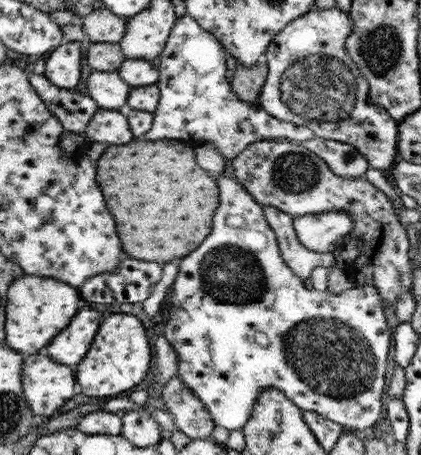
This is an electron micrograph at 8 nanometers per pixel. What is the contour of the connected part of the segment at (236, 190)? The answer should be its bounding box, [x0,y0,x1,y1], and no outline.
[161,168,391,432]

